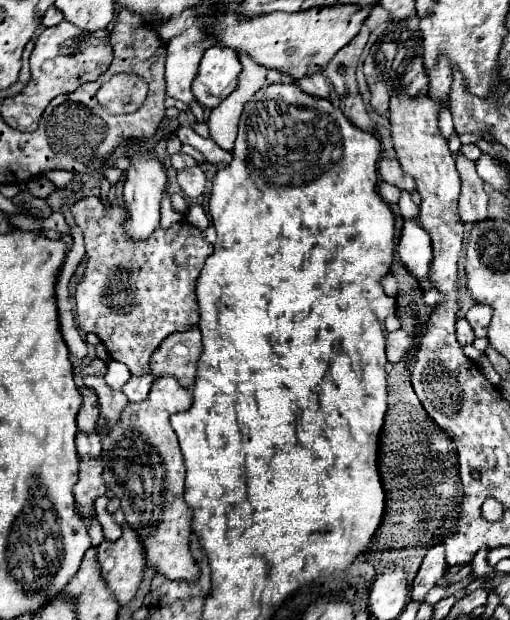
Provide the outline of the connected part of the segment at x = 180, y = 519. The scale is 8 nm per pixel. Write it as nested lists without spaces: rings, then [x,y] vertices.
[[[156,377],[148,399],[128,403],[120,421],[102,437],[102,459],[106,487],[120,497],[124,519],[134,531],[138,531],[148,563],[168,579],[196,583],[200,567],[188,549],[192,535],[192,509],[184,501],[186,467],[178,437],[168,421],[170,415],[184,411],[190,405],[192,391],[182,387],[176,377]]]

